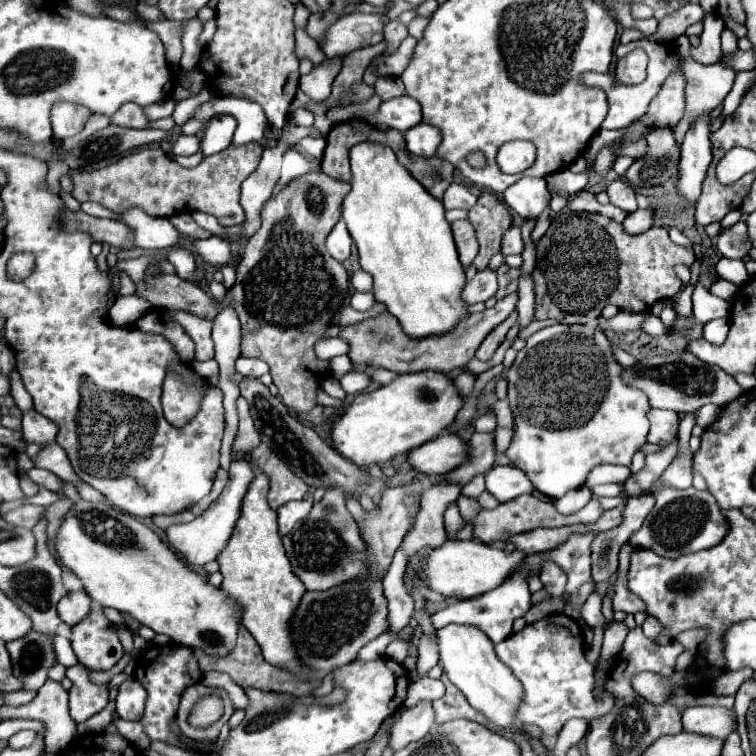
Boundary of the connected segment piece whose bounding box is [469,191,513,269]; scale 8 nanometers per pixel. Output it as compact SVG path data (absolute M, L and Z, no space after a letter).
M481 193L475 207L469 211L469 221L479 235L479 253L473 259L473 267L485 269L489 259L501 249L501 235L511 227L513 217L509 209L493 195Z

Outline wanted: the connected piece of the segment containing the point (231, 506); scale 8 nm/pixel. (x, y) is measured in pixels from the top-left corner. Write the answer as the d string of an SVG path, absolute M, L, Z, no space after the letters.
M231 463L229 481L225 485L223 493L209 505L209 509L191 523L171 525L167 529L167 539L169 539L171 547L183 557L183 561L187 561L189 565L205 565L219 555L219 551L227 545L227 539L231 537L231 531L233 531L233 527L239 519L241 501L247 493L247 487L249 487L251 479L253 479L253 471L247 463Z

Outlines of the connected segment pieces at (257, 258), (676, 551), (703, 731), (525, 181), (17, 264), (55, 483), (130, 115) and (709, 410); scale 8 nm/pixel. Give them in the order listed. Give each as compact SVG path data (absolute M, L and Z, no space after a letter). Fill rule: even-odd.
M305 173L281 189L279 195L271 197L261 213L261 229L249 239L241 265L237 267L237 283L227 293L227 305L233 303L243 327L241 355L263 359L271 367L271 377L279 389L283 405L297 415L309 413L317 405L315 397L321 387L321 377L329 373L327 361L321 361L315 355L313 345L327 339L325 331L345 303L351 287L347 269L325 249L327 233L331 233L341 219L341 201L347 193L349 183L331 179L325 173Z
M661 487L653 495L657 499L653 511L645 519L643 527L629 537L629 543L633 547L653 549L657 555L675 559L675 557L681 557L687 553L695 553L699 549L709 549L727 535L729 523L723 517L715 497L709 491L699 491L695 487L689 487L689 489ZM683 505L687 505L685 511L663 511L663 509L673 509L673 507L679 509Z
M689 707L683 713L683 729L707 737L729 737L737 727L737 717L733 709L725 707Z
M523 177L503 191L503 201L523 219L537 219L549 205L551 193L547 191L545 179Z
M23 253L23 255L15 255L7 265L7 275L15 281L27 277L33 269L33 257L29 253Z
M29 469L27 471L27 475L29 475L29 479L33 481L33 483L37 483L39 487L45 487L45 489L49 489L49 491L55 491L55 493L59 493L61 491L61 479L57 477L57 475L53 475L51 471L45 471L45 469Z
M125 103L111 117L111 123L119 125L119 127L127 127L127 129L145 129L149 121L147 121L147 117L145 117L145 113L143 113L143 109L139 105Z
M705 405L697 411L697 425L701 425L703 429L707 429L709 425L713 425L713 421L719 417L721 409L715 405Z

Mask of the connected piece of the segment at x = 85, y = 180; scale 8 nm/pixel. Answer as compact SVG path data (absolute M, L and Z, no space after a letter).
M259 143L241 147L231 145L217 155L205 157L195 169L185 169L161 149L141 149L103 169L91 173L73 173L73 197L79 203L95 201L115 213L123 213L129 207L141 207L153 217L171 217L183 211L203 211L217 217L219 225L233 227L241 225L245 219L245 213L239 205L241 183L257 169L261 151L263 149Z

